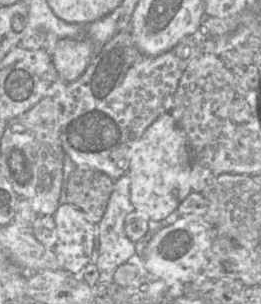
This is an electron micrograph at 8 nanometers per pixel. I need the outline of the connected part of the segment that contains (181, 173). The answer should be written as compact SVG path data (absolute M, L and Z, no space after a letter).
M169 112L161 114L134 145L127 174L130 178L130 201L133 209L150 222L166 219L192 192L187 137Z

